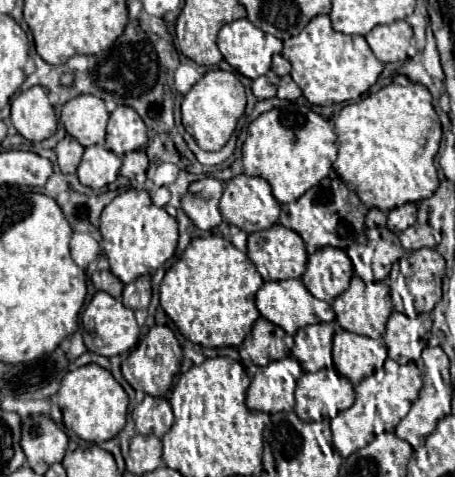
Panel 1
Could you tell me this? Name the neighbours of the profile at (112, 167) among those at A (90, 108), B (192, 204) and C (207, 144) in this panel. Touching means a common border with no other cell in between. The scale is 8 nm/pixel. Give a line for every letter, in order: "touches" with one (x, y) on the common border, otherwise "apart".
A: touches (95, 144)
B: apart
C: apart

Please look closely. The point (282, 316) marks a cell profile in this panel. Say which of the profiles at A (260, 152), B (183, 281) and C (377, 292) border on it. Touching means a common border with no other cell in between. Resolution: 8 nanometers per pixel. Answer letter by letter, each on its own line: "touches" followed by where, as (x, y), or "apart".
A: apart
B: touches (255, 299)
C: touches (334, 312)

